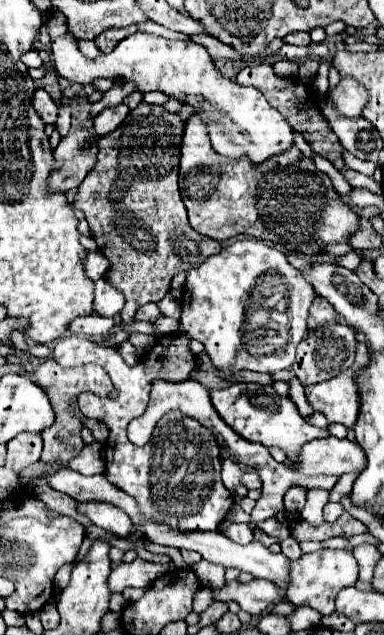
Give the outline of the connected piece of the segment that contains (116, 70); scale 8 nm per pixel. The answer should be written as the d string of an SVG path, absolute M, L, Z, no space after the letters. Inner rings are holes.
M69 33L57 37L51 45L51 55L53 55L53 67L55 71L73 83L81 83L87 85L93 79L113 79L113 81L131 81L137 85L137 91L141 93L149 93L149 91L161 91L177 101L183 101L185 105L191 105L197 109L197 113L201 113L203 123L207 125L207 133L211 139L213 149L219 155L225 155L229 159L243 159L247 157L253 165L259 165L263 161L267 161L269 157L275 157L277 153L287 151L287 147L291 147L293 141L293 133L289 123L283 119L283 115L269 105L269 101L263 97L261 91L257 91L255 87L241 87L235 81L223 77L215 65L213 59L209 57L207 49L191 43L191 41L171 41L171 39L163 39L157 35L149 35L149 33L135 33L127 39L123 39L111 53L107 55L99 55L95 59L87 59L79 49L77 43L71 39Z

